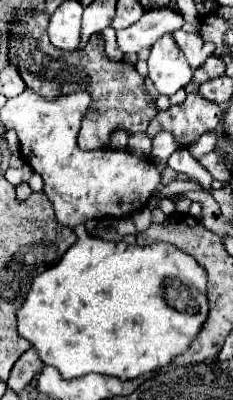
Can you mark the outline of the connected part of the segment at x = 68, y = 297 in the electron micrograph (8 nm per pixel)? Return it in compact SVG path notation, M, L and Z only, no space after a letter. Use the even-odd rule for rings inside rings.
M83 224L76 226L74 232L78 234L76 244L54 266L46 268L44 272L40 272L34 278L34 282L24 298L24 304L16 312L18 334L32 344L32 348L38 352L44 366L58 368L62 372L62 376L68 380L78 378L78 376L86 376L90 372L116 376L120 380L134 380L140 374L168 366L174 356L178 356L180 352L184 352L184 348L188 348L188 344L194 340L196 332L200 330L200 324L204 324L204 320L206 320L208 298L206 298L206 272L204 272L204 268L200 268L196 262L192 262L192 258L188 254L184 254L178 248L172 248L170 244L164 244L164 242L152 244L152 246L130 246L126 242L110 242L110 240L90 236Z

